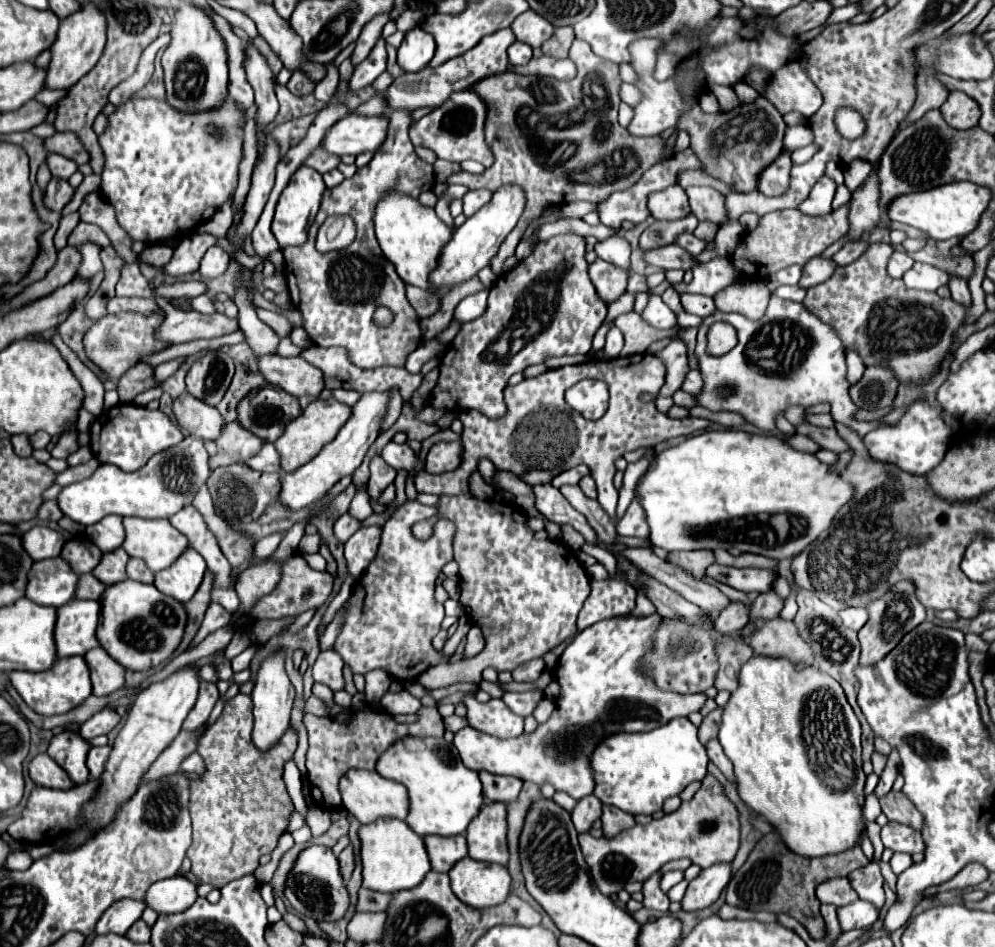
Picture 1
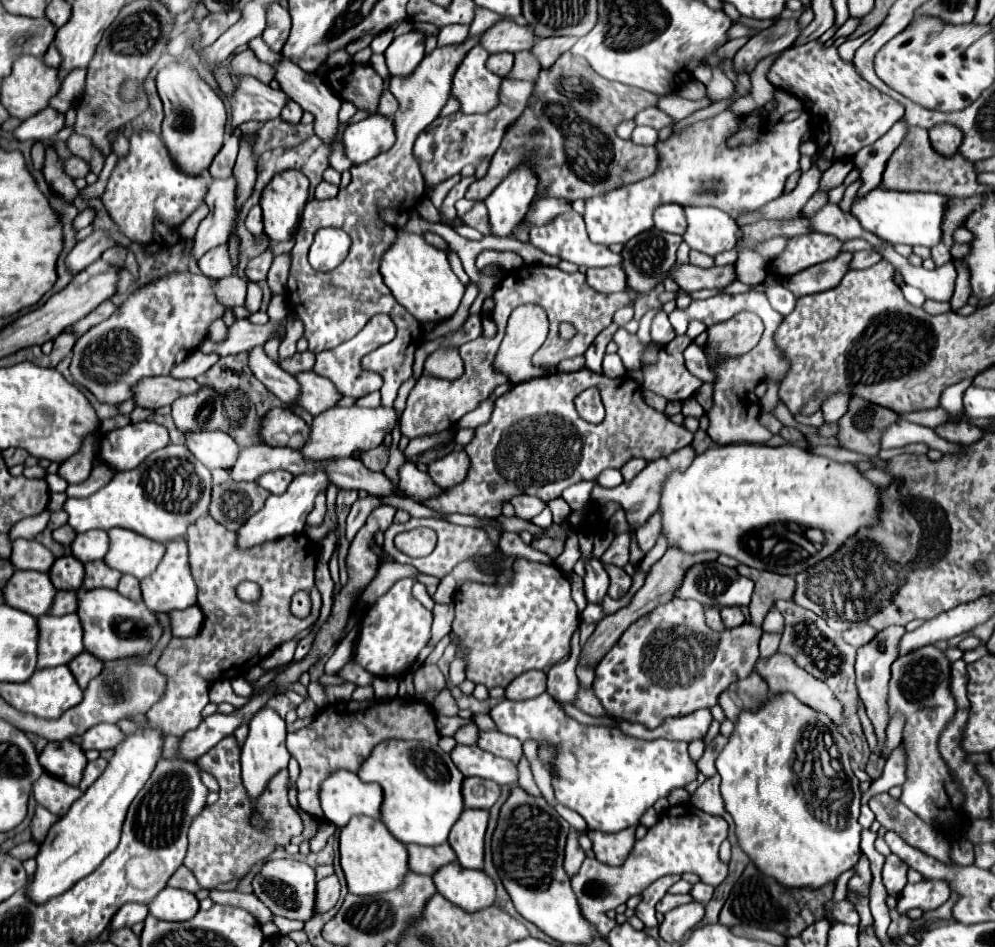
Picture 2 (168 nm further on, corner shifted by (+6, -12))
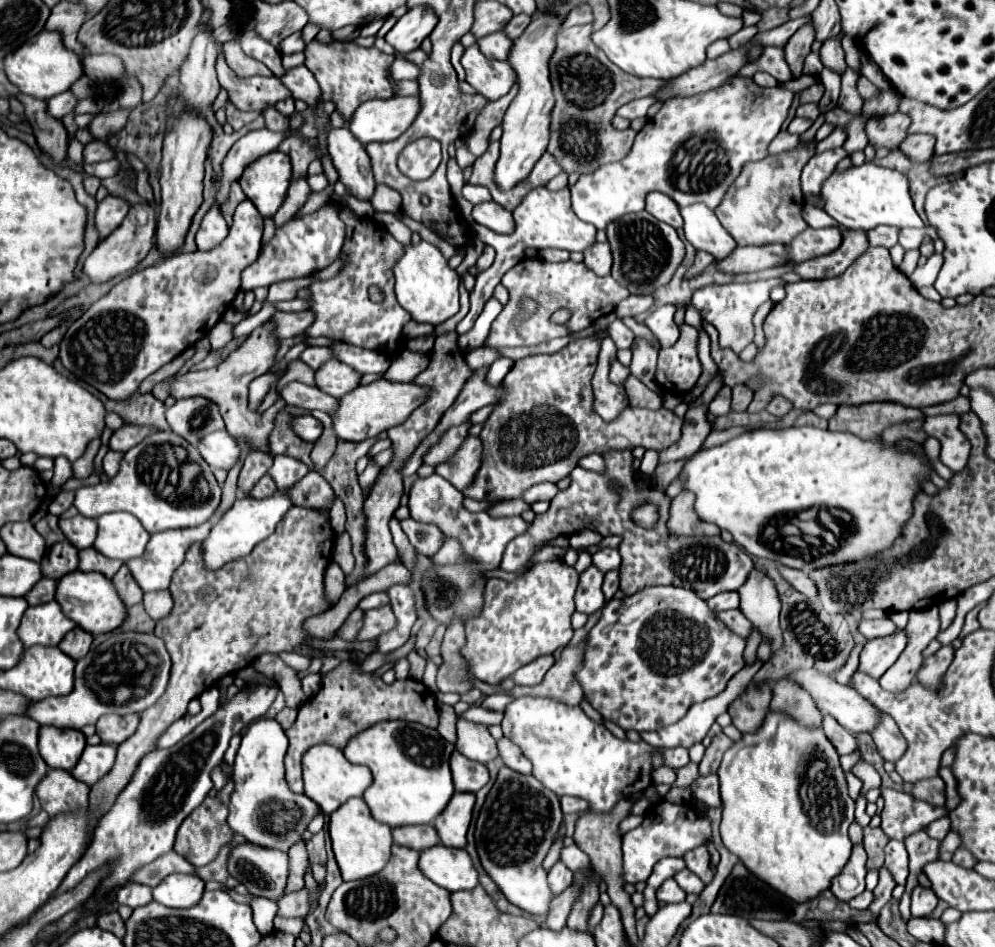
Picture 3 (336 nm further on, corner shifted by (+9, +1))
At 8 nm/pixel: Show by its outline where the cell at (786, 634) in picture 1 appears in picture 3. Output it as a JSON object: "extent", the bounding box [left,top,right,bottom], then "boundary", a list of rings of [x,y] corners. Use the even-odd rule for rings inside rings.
{"extent":[792,669,880,733],"boundary":[[[812,669],[794,671],[792,677],[794,677],[794,681],[800,681],[800,685],[804,685],[804,689],[810,691],[810,695],[818,701],[818,707],[820,707],[822,715],[832,715],[850,733],[872,733],[878,727],[880,711],[870,701],[866,701],[862,695],[854,693],[854,689],[850,689],[846,685],[840,685],[838,681],[830,679],[828,675],[812,671]]]}

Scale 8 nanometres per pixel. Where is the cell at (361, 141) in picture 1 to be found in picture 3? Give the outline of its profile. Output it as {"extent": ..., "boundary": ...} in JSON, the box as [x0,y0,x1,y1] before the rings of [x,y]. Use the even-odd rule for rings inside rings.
{"extent":[350,95,422,145],"boundary":[[[418,95],[372,99],[356,109],[350,131],[362,145],[372,141],[392,141],[414,123],[420,109],[422,101]]]}

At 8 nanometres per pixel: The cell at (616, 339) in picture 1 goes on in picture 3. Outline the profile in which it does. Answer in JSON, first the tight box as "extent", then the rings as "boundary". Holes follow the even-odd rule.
{"extent":[610,361,630,385],"boundary":[[[614,361],[612,363],[612,369],[610,369],[610,381],[616,383],[616,385],[624,385],[626,379],[630,375],[630,369],[624,367],[620,361]]]}

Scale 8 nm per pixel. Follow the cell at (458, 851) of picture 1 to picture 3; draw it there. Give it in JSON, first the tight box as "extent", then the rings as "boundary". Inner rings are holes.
{"extent":[392,825,438,851],"boundary":[[[406,825],[406,827],[394,827],[392,839],[396,845],[404,845],[416,851],[428,849],[432,845],[438,845],[438,835],[432,825]]]}

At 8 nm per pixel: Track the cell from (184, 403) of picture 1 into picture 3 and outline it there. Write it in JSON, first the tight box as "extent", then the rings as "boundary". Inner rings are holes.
{"extent":[198,431,240,471],"boundary":[[[226,431],[210,433],[210,437],[206,437],[202,445],[198,445],[198,451],[212,469],[230,471],[240,459],[240,447]]]}

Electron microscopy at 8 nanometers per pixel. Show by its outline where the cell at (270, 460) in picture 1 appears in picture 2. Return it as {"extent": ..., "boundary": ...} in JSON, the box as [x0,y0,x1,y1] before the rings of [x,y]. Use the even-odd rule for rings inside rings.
{"extent":[257,470,293,494],"boundary":[[[271,470],[271,472],[263,474],[257,480],[257,484],[267,488],[271,494],[283,494],[291,480],[293,480],[293,474],[289,474],[287,470]]]}

